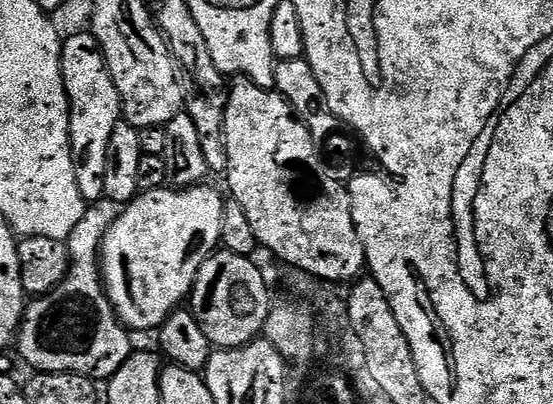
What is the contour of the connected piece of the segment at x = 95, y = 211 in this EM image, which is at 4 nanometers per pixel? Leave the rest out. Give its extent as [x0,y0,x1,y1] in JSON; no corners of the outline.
[16,200,131,380]

